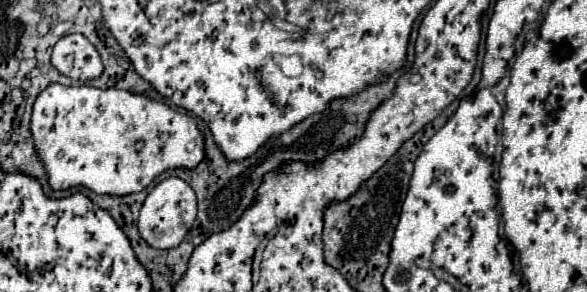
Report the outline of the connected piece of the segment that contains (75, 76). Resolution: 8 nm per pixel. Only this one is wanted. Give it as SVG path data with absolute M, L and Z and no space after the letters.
M67 34L55 46L51 64L71 80L91 80L101 76L103 64L95 46L83 34Z

